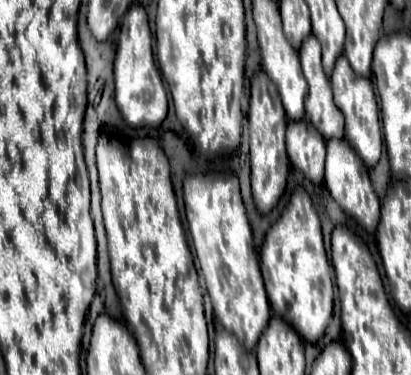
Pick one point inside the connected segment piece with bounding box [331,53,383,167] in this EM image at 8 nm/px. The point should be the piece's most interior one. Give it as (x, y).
(354, 95)

